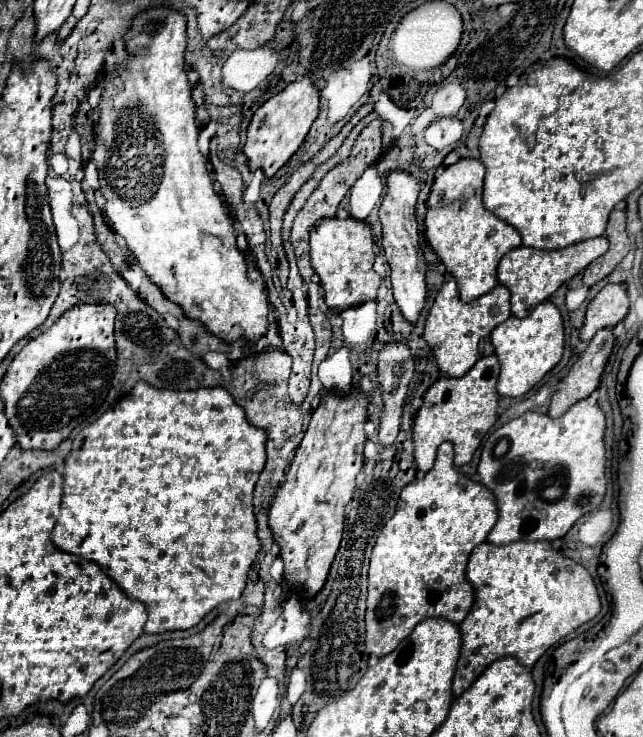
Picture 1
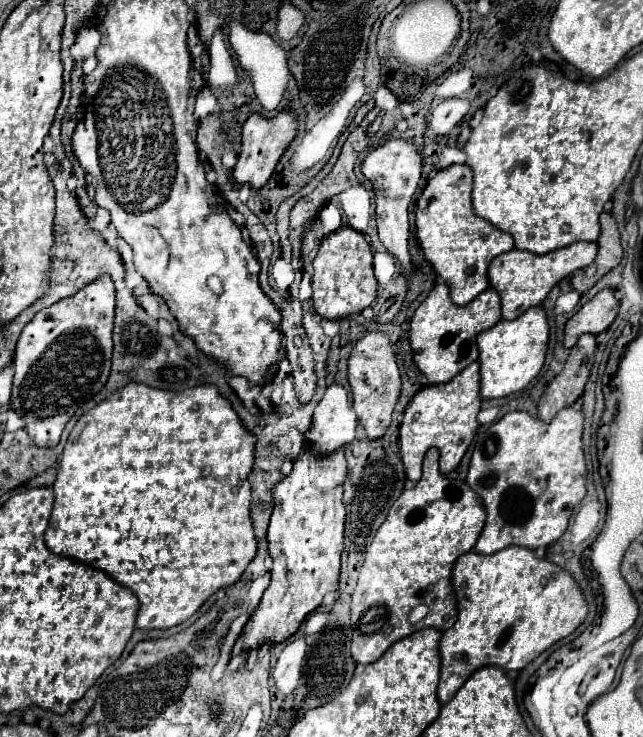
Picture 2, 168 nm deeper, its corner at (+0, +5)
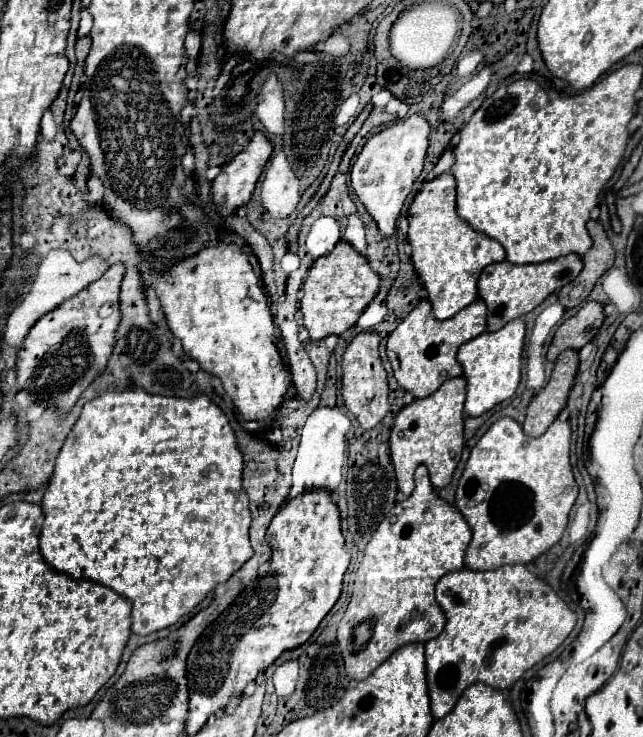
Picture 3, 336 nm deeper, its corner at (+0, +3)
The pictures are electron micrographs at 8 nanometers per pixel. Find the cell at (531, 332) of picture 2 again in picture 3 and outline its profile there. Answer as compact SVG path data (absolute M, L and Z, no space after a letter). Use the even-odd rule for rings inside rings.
M513 319L497 333L485 331L479 337L461 345L457 359L463 367L463 375L467 379L467 401L465 413L469 417L477 417L497 403L513 397L521 383L521 367L523 367L523 347L525 347L525 321Z

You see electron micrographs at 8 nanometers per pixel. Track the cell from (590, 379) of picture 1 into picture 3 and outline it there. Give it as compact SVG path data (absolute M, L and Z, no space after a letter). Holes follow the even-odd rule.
M565 349L553 367L549 383L533 397L527 409L523 429L527 435L541 435L567 405L569 391L579 369L579 351Z

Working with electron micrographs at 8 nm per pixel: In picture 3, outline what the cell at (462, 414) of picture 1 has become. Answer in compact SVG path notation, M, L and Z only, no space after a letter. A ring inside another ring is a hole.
M461 375L461 377L445 381L433 395L415 399L413 403L405 405L397 413L389 445L391 445L391 459L393 459L401 493L411 495L411 491L415 489L413 473L419 463L427 465L433 487L445 487L451 481L451 475L465 447L465 435L463 435L465 393L467 393L467 385Z

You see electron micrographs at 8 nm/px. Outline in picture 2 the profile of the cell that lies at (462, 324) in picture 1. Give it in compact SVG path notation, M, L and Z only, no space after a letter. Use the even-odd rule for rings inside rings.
M437 281L429 297L417 307L411 317L409 345L413 349L413 363L427 377L427 383L445 383L457 373L461 373L467 365L477 361L477 335L499 321L501 301L499 293L493 293L491 287L477 295L469 305L459 307L451 303L447 285L443 281Z

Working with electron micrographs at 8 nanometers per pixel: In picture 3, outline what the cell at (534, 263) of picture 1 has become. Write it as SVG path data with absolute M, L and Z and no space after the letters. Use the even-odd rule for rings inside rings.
M569 253L565 257L559 259L551 259L545 263L535 263L535 265L515 265L509 261L501 261L501 263L491 263L489 267L485 267L485 271L479 277L479 297L487 303L489 315L487 315L487 331L499 331L501 327L505 327L509 321L527 315L529 311L533 311L547 295L551 295L553 291L561 289L563 285L567 285L569 281L573 281L583 269L583 261L581 255L577 253Z

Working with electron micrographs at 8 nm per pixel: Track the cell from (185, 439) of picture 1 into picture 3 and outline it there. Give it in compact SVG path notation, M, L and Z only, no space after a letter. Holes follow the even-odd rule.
M129 389L129 391L113 391L97 395L93 401L85 403L75 427L71 429L69 437L65 439L61 453L55 463L55 471L51 475L49 487L43 495L43 513L45 523L39 537L39 547L43 559L55 569L65 575L73 575L75 579L93 579L97 583L107 585L109 589L123 595L133 611L131 611L131 631L137 635L149 635L153 631L165 629L175 625L183 615L191 613L207 593L225 583L245 561L251 559L253 549L249 545L249 525L251 525L251 511L249 499L245 489L241 487L241 471L243 471L243 455L237 447L237 437L225 417L225 413L207 397L195 395L191 399L181 397L165 397L165 395L151 395L145 389Z

